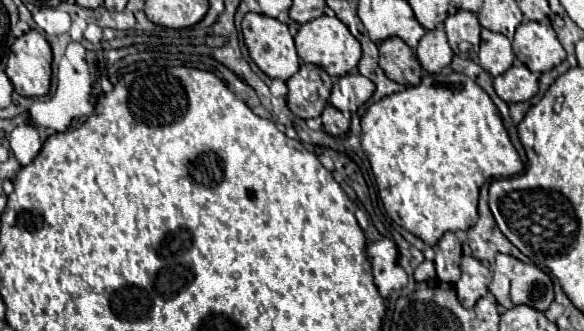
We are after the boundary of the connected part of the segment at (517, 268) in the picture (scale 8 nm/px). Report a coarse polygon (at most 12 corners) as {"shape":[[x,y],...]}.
{"shape":[[498,253],[490,291],[510,285],[512,305],[546,311],[550,277],[536,265]]}

